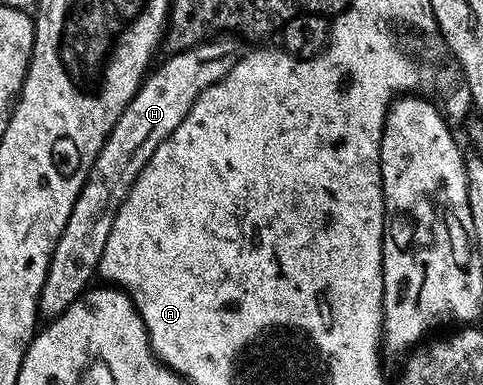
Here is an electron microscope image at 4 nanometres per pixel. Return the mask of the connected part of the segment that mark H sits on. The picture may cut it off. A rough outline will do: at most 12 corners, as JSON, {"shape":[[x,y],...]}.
{"shape":[[225,33],[169,54],[106,137],[54,245],[39,314],[97,278],[158,145],[242,54]]}

